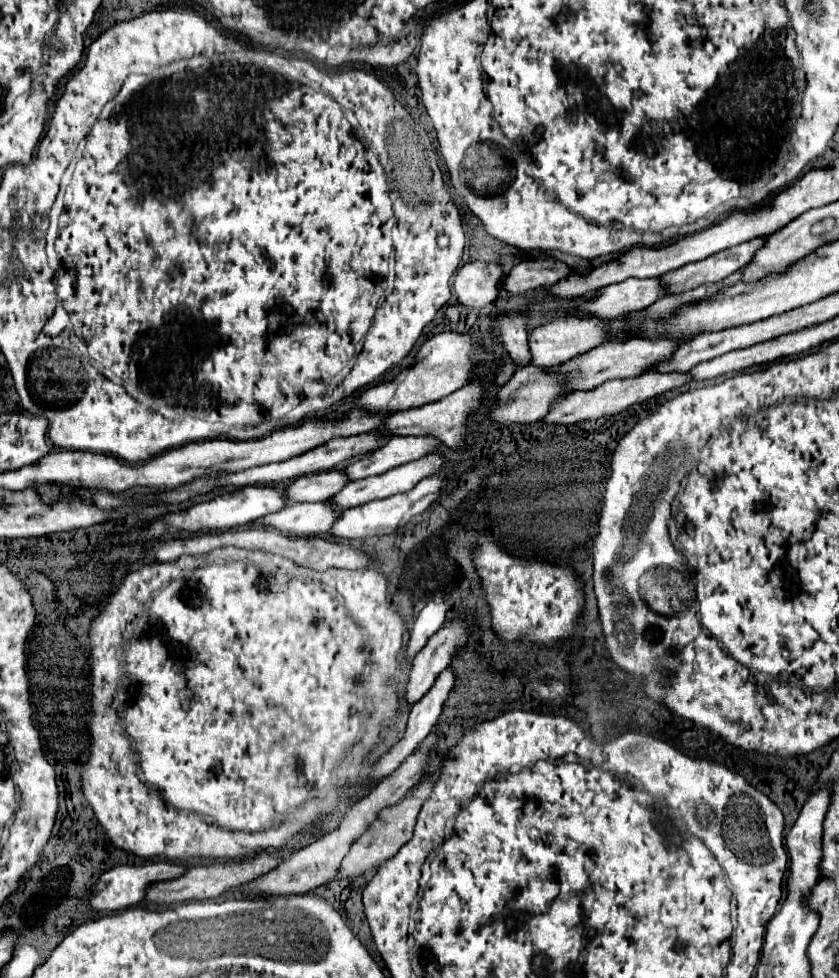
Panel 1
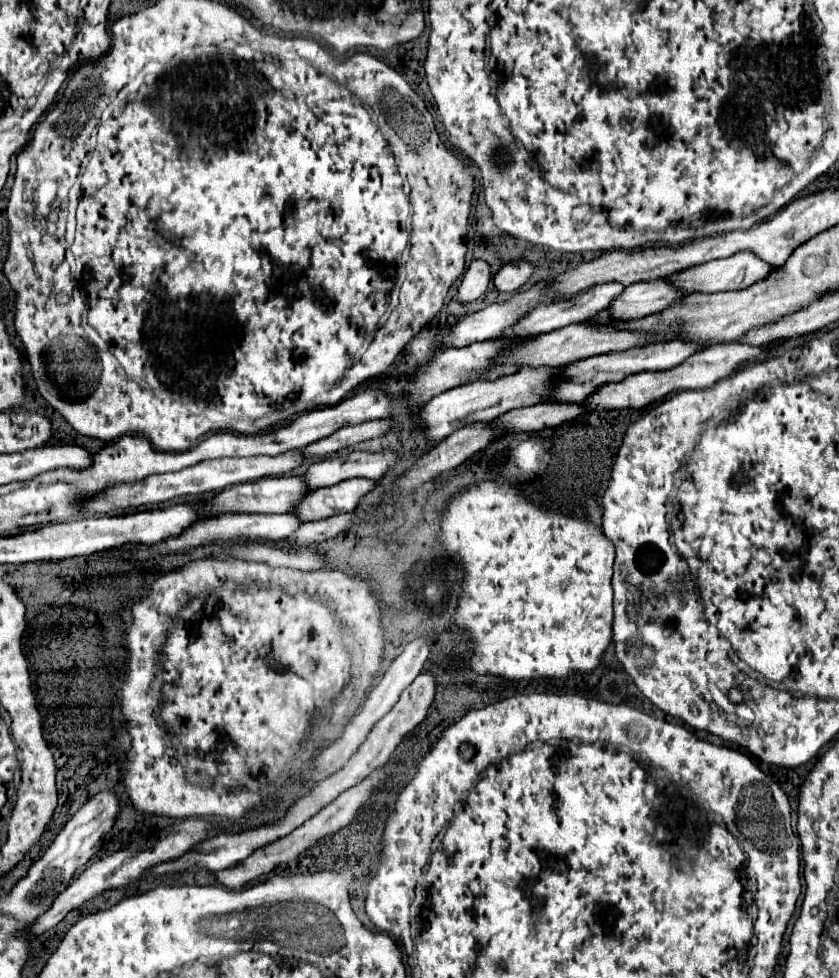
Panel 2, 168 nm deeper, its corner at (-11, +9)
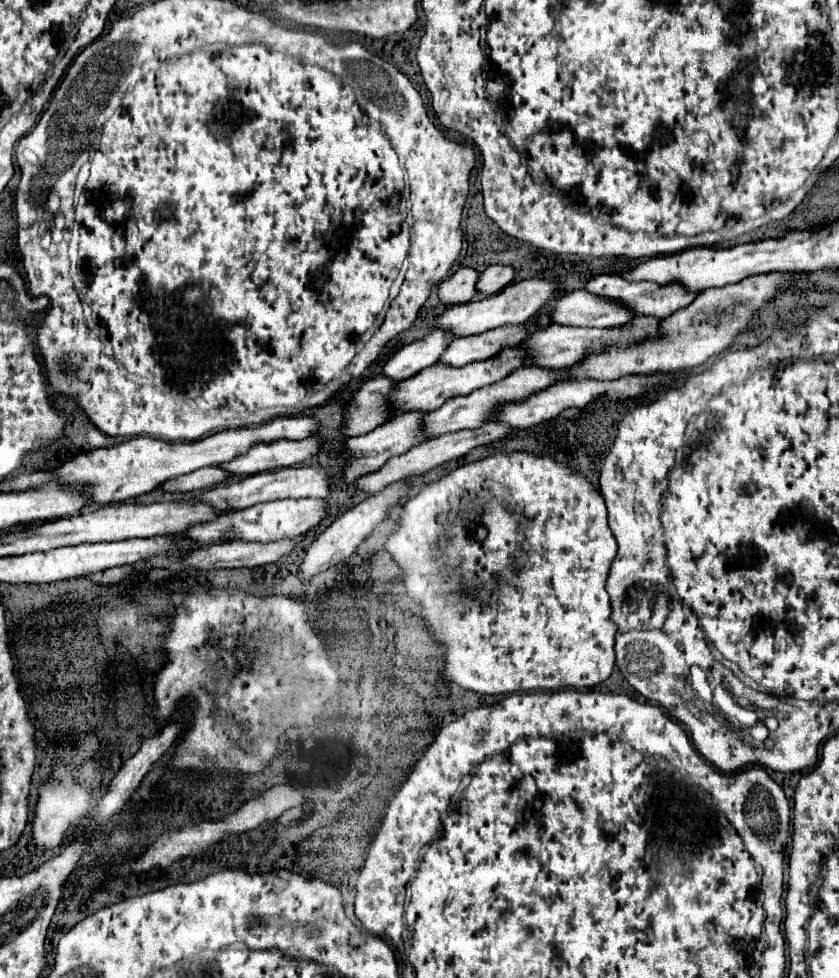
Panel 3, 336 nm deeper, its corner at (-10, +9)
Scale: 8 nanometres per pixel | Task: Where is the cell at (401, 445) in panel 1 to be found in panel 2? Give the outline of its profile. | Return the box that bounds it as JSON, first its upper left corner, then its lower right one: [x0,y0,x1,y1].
[305,451,399,491]

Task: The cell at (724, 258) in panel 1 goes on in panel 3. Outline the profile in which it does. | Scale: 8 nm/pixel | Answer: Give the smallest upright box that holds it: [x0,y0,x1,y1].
[550,289,634,327]

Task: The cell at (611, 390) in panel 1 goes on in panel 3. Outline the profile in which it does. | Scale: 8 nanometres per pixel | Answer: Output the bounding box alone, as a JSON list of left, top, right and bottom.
[356,421,514,495]

